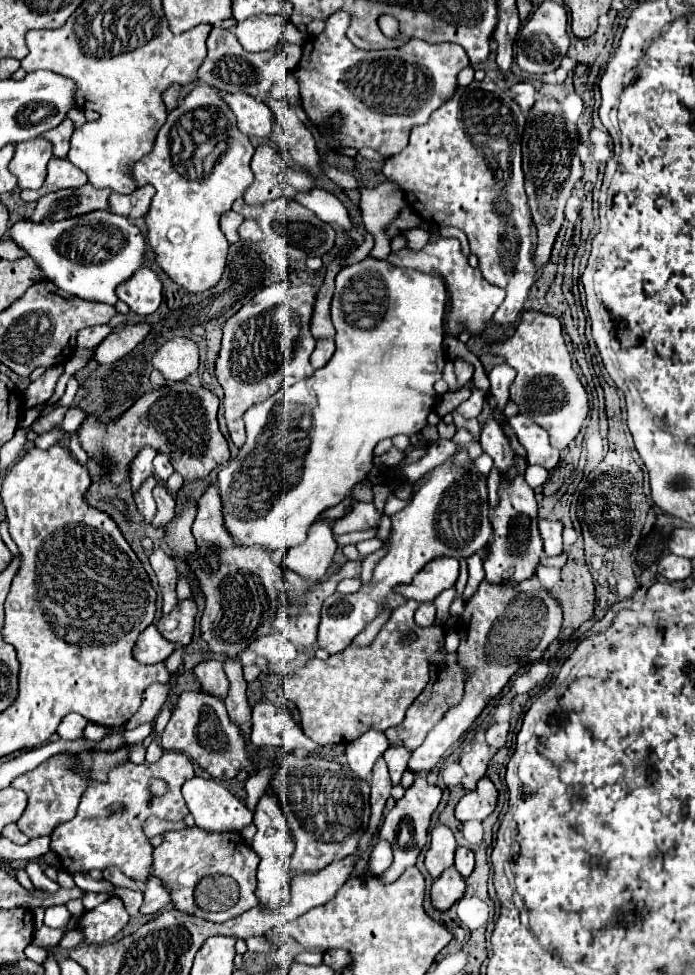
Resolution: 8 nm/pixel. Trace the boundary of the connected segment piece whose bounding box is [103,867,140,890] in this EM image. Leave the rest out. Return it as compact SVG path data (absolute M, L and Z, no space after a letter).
M109 867L103 872L103 878L110 881L114 886L140 890L140 884L129 879L117 867Z

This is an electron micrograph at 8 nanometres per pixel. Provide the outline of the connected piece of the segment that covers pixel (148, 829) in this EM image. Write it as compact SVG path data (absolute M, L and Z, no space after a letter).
M147 819L147 823L143 825L145 833L149 837L153 835L159 835L159 833L165 833L165 831L181 831L181 829L187 829L187 825L183 821L179 823L173 823L173 821L163 821L163 819Z

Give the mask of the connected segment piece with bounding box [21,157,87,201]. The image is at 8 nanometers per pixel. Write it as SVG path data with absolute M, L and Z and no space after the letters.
M53 157L49 161L47 179L45 179L43 187L21 191L21 199L39 201L43 195L47 195L51 191L59 191L59 189L67 189L67 187L81 187L83 183L87 183L87 175L79 167L75 167L69 159Z

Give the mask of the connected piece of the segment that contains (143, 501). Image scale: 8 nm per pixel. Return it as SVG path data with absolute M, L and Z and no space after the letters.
M153 477L153 479L147 479L147 483L143 483L143 487L135 493L135 503L137 503L137 509L139 509L139 513L141 513L141 517L143 517L143 521L147 523L147 525L151 525L151 521L153 521L153 517L155 517L155 513L157 513L157 505L155 505L155 499L153 499L153 495L151 495L151 489L157 485L157 479Z

